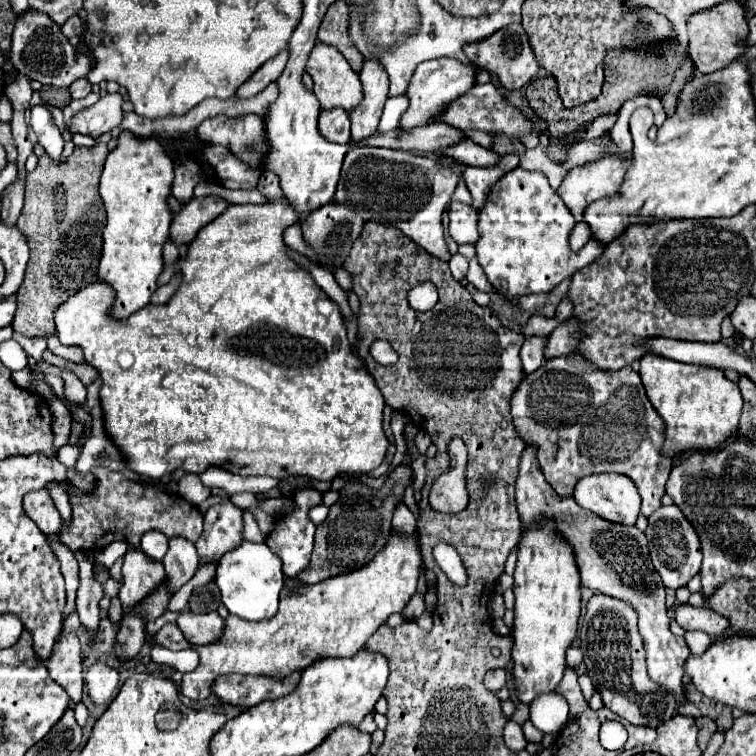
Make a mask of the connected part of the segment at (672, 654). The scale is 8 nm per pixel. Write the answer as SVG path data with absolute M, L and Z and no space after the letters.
M527 446L521 454L519 462L519 476L515 484L515 498L517 498L517 510L523 522L523 528L527 528L531 522L541 520L545 516L553 518L557 522L557 530L571 542L575 548L581 584L587 588L593 588L601 594L619 598L627 604L631 604L639 616L639 632L643 636L645 644L645 656L647 656L647 670L653 682L667 688L677 706L683 706L687 702L681 678L683 678L683 660L687 660L689 646L683 638L675 636L669 630L669 616L665 608L665 586L659 580L659 574L655 572L655 566L649 558L649 546L645 534L637 526L625 526L609 522L601 516L595 516L593 512L583 510L573 498L563 498L553 492L553 488L547 484L539 464L535 446Z

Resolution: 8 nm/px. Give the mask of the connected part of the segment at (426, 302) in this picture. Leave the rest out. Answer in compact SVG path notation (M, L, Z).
M424 282L423 284L418 284L409 292L409 304L411 308L415 310L429 310L433 308L437 302L437 290L431 282Z

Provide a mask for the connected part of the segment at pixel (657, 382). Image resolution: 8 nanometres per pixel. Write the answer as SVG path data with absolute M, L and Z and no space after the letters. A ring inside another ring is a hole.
M655 354L641 358L641 380L645 392L667 424L663 454L673 456L683 450L715 450L737 432L741 416L741 392L735 382L717 368L673 362Z

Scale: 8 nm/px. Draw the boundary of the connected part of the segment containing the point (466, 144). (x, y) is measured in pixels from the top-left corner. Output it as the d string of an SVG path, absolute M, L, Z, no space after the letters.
M463 140L463 144L457 144L455 148L449 148L447 152L441 152L441 154L451 156L451 158L459 160L461 164L481 166L481 168L489 168L499 162L499 154L475 144L473 140Z

